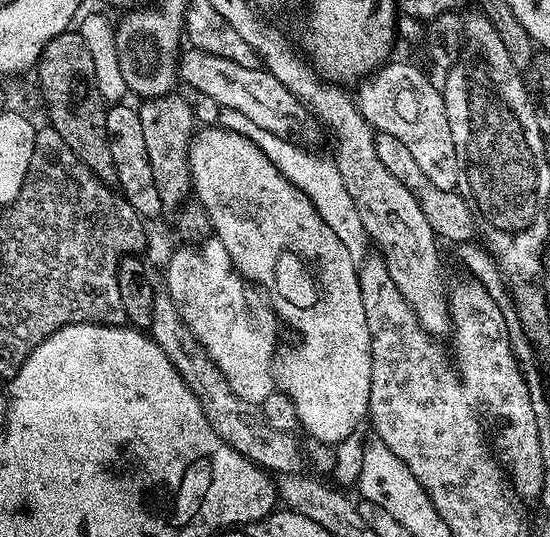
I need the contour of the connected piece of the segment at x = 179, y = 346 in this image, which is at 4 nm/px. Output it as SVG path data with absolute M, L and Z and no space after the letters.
M165 290L154 293L152 322L148 332L158 343L160 350L168 354L168 360L172 362L172 366L176 366L180 378L184 378L192 394L196 394L212 430L216 430L216 434L220 434L220 438L224 438L228 446L232 446L240 454L244 454L244 458L248 458L253 464L259 464L272 474L298 474L303 471L304 448L298 445L297 435L276 430L276 426L266 421L259 405L244 402L234 393L224 374L220 374L216 362L212 362L202 343L184 322L176 302Z

